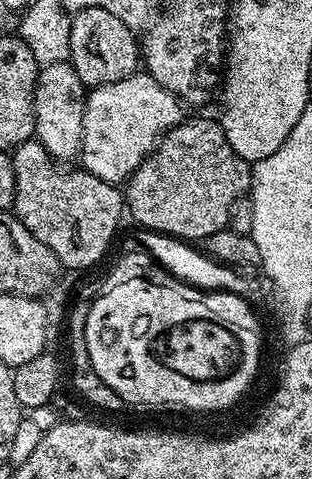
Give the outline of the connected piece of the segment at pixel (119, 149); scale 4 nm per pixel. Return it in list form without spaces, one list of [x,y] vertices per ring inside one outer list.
[[[145,71],[128,75],[128,79],[119,79],[116,83],[104,83],[103,85],[93,86],[86,94],[86,106],[84,107],[84,131],[82,132],[82,148],[80,150],[81,168],[87,169],[92,175],[96,175],[96,179],[104,179],[111,183],[125,183],[129,181],[131,175],[136,171],[136,167],[140,167],[140,163],[144,163],[146,156],[158,146],[158,141],[161,137],[184,120],[182,109],[184,110],[183,102],[179,101],[176,95],[172,95],[172,91],[160,87],[160,83],[156,83],[156,79],[152,79],[149,73]]]

